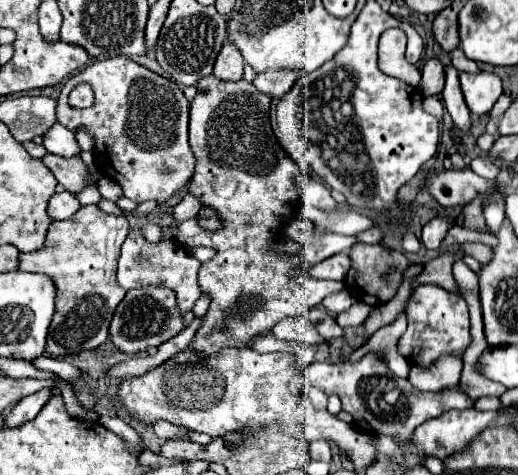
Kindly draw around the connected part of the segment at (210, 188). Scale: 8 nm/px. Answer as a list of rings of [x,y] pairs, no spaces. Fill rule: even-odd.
[[[213,75],[203,77],[197,83],[197,95],[191,101],[189,115],[189,145],[197,159],[189,193],[197,197],[205,207],[217,211],[221,227],[217,231],[205,231],[197,223],[181,223],[175,229],[175,239],[181,245],[205,245],[213,247],[217,255],[203,263],[199,269],[199,287],[211,295],[209,311],[197,331],[191,347],[205,351],[207,355],[217,353],[221,347],[245,347],[255,335],[269,331],[283,317],[303,317],[311,307],[319,305],[327,295],[345,289],[339,281],[319,281],[313,277],[291,279],[291,269],[299,265],[299,257],[285,255],[273,249],[273,243],[283,235],[283,227],[299,217],[301,201],[297,193],[297,177],[303,173],[301,167],[281,149],[271,125],[269,125],[269,97],[259,93],[253,83],[247,81],[221,81]]]

